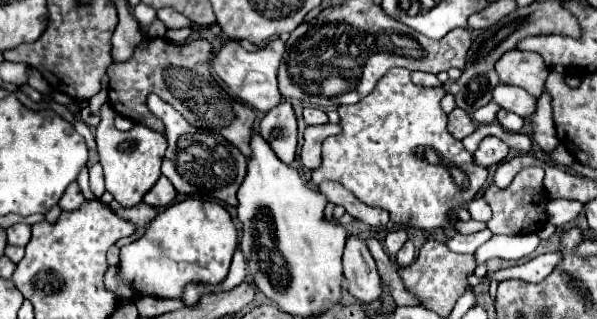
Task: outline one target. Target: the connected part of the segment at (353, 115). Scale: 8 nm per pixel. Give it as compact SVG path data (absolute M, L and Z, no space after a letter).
M393 69L381 77L381 83L355 105L337 107L341 133L335 137L327 137L323 141L323 163L313 171L311 181L319 185L325 179L335 179L343 183L349 191L353 191L363 203L387 209L391 221L397 225L409 223L415 229L437 229L455 223L455 230L463 235L479 232L486 224L476 220L453 220L451 215L455 209L469 203L479 189L483 189L487 181L487 169L473 163L473 155L465 151L463 143L453 139L447 131L447 115L439 107L445 91L441 87L417 87L409 79L409 71Z

